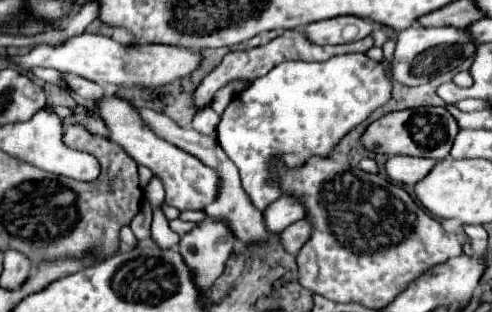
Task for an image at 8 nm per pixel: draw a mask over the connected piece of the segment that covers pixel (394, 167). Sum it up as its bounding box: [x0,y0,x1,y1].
[386,157,434,185]

